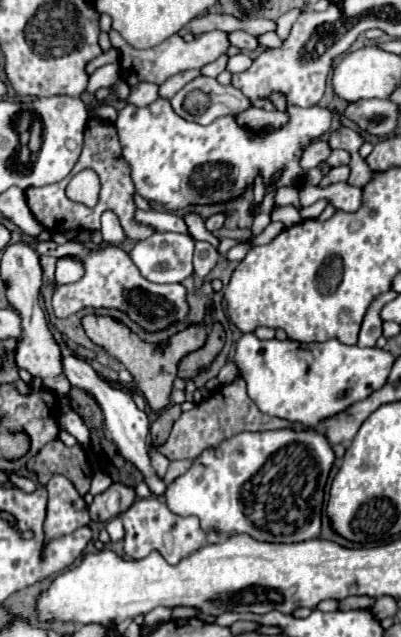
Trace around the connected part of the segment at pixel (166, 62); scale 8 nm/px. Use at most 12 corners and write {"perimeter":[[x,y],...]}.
{"perimeter":[[115,30],[121,76],[129,86],[163,84],[203,68],[229,48],[221,30],[191,42],[173,34],[151,50],[129,46]]}

